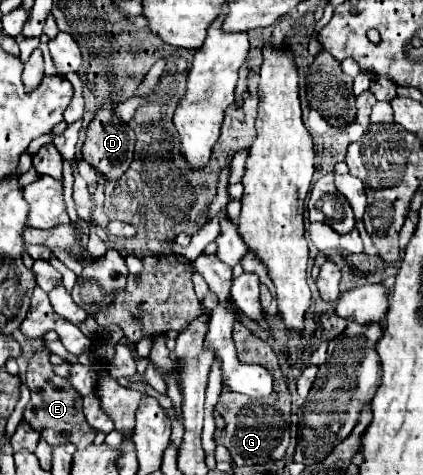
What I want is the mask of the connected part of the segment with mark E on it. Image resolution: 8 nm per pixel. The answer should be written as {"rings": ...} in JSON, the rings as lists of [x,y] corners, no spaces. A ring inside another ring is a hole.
{"rings":[[[41,347],[33,355],[33,359],[29,361],[25,381],[27,381],[27,387],[31,389],[31,401],[27,403],[27,409],[25,409],[23,417],[31,427],[35,427],[35,431],[41,433],[41,437],[49,445],[71,441],[79,449],[85,449],[85,447],[89,447],[93,443],[97,431],[85,421],[85,415],[81,411],[81,395],[75,393],[75,389],[71,387],[71,383],[65,377],[57,377],[51,371],[49,351],[45,347]]]}

